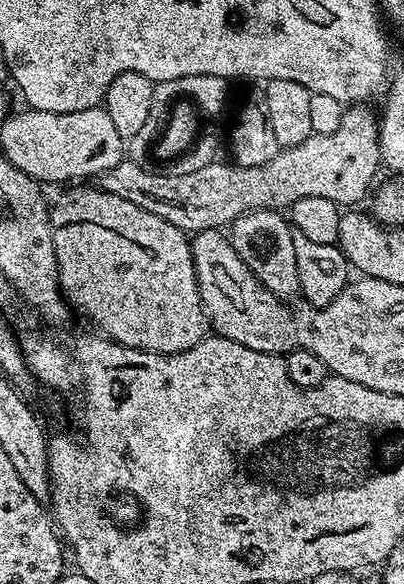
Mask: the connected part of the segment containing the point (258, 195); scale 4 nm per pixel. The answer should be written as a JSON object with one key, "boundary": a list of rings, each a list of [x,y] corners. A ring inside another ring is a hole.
{"boundary":[[[367,104],[348,105],[343,111],[341,124],[337,124],[337,132],[328,134],[312,132],[301,144],[280,149],[279,154],[259,167],[241,167],[227,160],[225,162],[212,160],[198,172],[185,172],[185,176],[173,176],[166,172],[158,174],[155,170],[146,170],[148,167],[141,162],[124,160],[109,168],[105,174],[98,175],[97,186],[100,190],[108,190],[113,196],[121,196],[121,200],[129,200],[129,204],[145,208],[145,212],[153,212],[153,216],[161,216],[161,220],[169,220],[169,224],[184,232],[227,228],[235,219],[248,214],[251,210],[283,212],[297,200],[305,200],[305,196],[325,196],[325,200],[333,200],[341,208],[351,208],[359,204],[363,197],[364,199],[368,197],[369,191],[376,185],[375,173],[381,170],[379,118],[376,111],[374,114],[371,110],[374,109]]]}

